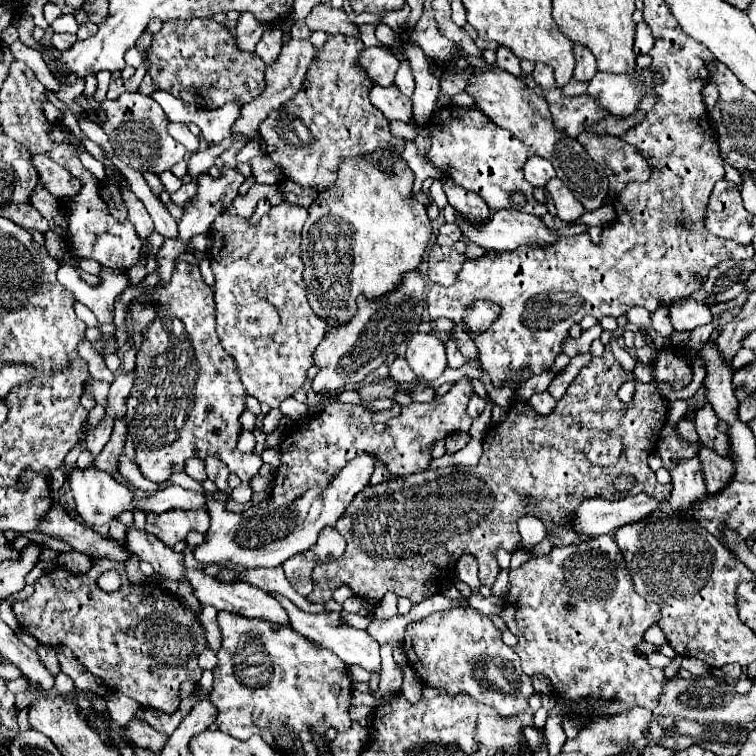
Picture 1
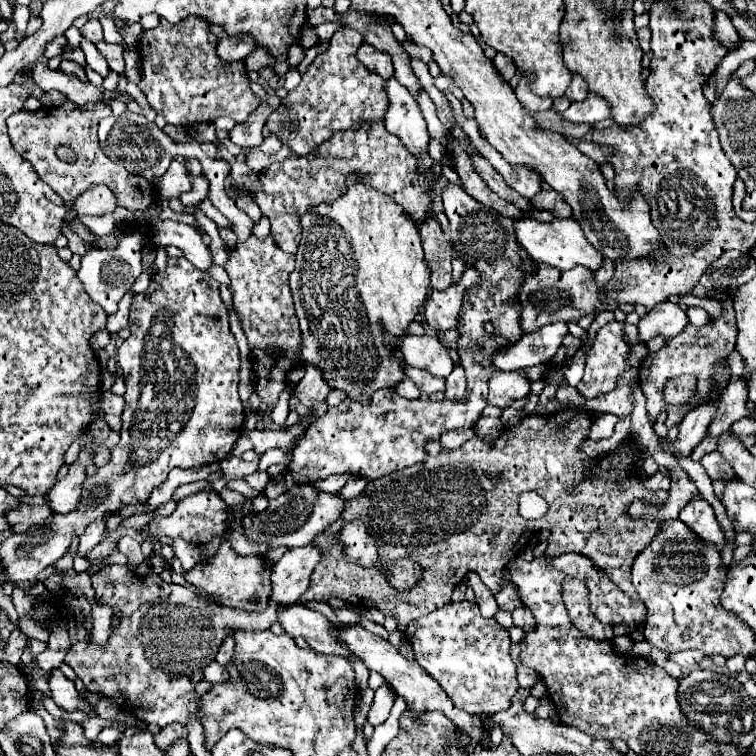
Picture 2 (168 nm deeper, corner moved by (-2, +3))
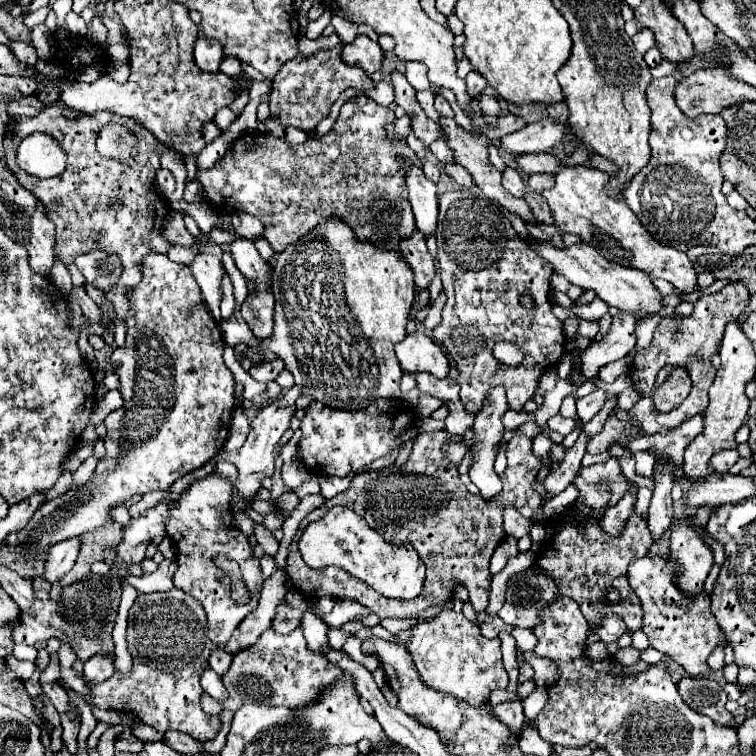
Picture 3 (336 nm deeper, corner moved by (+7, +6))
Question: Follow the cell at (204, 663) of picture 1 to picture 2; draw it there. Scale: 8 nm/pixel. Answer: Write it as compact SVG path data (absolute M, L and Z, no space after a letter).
M217 661L209 663L203 673L205 673L205 681L209 681L209 683L225 683L225 681L229 681L227 669L221 667Z

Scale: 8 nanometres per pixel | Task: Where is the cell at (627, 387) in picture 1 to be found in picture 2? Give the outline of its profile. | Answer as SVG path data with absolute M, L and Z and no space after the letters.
M612 413L602 415L592 424L588 439L597 441L609 438L619 420L620 418Z

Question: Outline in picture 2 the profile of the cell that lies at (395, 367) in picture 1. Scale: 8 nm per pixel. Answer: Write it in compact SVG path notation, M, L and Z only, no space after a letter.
M405 365L405 373L427 395L431 395L435 391L445 391L445 379L441 379L441 377L435 377L431 373L425 373L423 369L415 369L415 367L407 367L407 365Z

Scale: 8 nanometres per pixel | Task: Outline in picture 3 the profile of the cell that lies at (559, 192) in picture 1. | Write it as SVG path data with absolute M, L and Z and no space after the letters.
M528 192L526 194L526 202L530 204L530 210L532 210L532 214L534 214L534 218L538 222L542 222L542 224L554 224L552 210L550 210L550 206L546 204L546 200L544 200L544 196L540 192Z

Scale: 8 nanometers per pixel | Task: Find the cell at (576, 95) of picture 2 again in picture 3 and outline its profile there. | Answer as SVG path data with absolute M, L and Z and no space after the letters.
M562 100L562 102L550 104L550 106L548 106L548 114L550 114L554 120L566 122L566 118L568 118L568 106L566 106L566 102Z

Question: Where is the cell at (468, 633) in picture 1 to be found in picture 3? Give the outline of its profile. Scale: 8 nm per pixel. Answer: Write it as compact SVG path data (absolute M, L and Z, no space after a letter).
M444 610L436 618L418 622L410 628L410 632L412 634L406 642L406 648L412 654L412 660L428 688L450 694L468 706L480 708L490 700L494 690L508 686L500 640L484 638L478 624L470 622L462 612Z

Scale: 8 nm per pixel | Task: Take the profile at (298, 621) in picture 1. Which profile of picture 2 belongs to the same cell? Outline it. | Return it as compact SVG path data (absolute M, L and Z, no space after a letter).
M343 627L337 631L339 633L339 641L349 647L357 657L363 659L363 663L371 669L381 673L387 683L395 689L397 695L401 695L407 703L407 709L415 711L415 713L425 713L425 711L441 711L445 713L447 719L451 719L459 729L463 729L473 741L477 743L487 743L489 741L489 733L485 733L485 729L481 729L481 717L477 715L469 715L463 709L457 709L453 705L453 701L449 701L449 697L445 697L445 691L439 687L439 683L417 663L417 661L407 661L397 647L393 647L389 641L385 641L383 637L377 637L369 631L365 631L363 627Z

